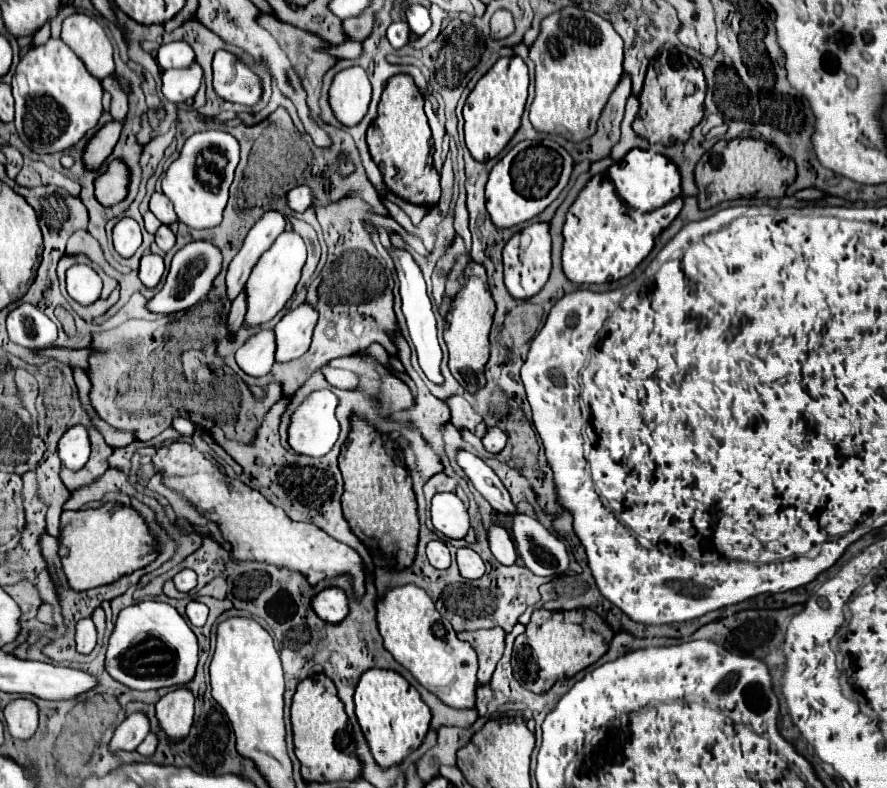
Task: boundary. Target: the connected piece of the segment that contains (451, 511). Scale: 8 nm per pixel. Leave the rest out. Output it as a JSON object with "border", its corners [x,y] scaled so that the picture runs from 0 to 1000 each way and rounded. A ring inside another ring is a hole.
{"border":[[[501,624],[487,632],[487,665],[503,683],[521,685],[530,673],[530,655],[514,627]]]}

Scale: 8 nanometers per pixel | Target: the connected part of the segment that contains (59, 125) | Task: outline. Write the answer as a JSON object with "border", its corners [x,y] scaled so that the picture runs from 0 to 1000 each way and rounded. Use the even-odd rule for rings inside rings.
{"border":[[[56,48],[50,58],[32,63],[32,69],[23,76],[18,94],[14,99],[14,119],[18,127],[18,165],[23,178],[41,195],[61,195],[72,193],[88,183],[99,165],[104,165],[115,147],[115,119],[117,112],[110,99],[106,99],[95,79],[65,48]]]}

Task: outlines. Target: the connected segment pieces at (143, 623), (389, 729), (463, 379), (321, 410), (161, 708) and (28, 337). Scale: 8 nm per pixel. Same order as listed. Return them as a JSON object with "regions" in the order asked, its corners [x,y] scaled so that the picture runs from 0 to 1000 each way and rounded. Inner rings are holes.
{"regions":[[[[162,761],[133,779],[122,815],[122,855],[149,876],[180,876],[210,871],[219,863],[223,845],[223,815],[210,787],[192,766]]],[[[419,848],[410,853],[399,881],[399,891],[404,919],[408,921],[419,962],[428,975],[435,977],[451,970],[455,962],[462,959],[464,952],[469,952],[476,944],[487,906],[483,896],[476,891],[471,876],[462,871],[458,860],[453,860],[444,850]]],[[[530,332],[523,343],[523,353],[521,353],[521,368],[516,371],[516,376],[510,383],[510,391],[503,401],[503,414],[501,414],[501,431],[505,437],[505,447],[507,447],[507,472],[510,477],[519,485],[519,490],[534,500],[541,492],[546,492],[548,482],[546,482],[546,464],[552,454],[552,414],[555,414],[555,404],[557,404],[557,381],[555,373],[550,368],[550,358],[548,358],[548,343],[546,338]]],[[[359,495],[352,497],[329,525],[327,530],[327,541],[325,541],[325,563],[331,574],[343,576],[343,579],[352,579],[352,581],[361,581],[365,576],[370,576],[377,566],[377,561],[381,558],[381,533],[377,528],[377,520],[381,515],[381,505],[372,497],[372,495]],[[343,528],[343,536],[340,536]]],[[[212,873],[196,876],[180,886],[176,893],[176,911],[183,929],[189,934],[192,942],[201,944],[205,942],[214,924],[219,911],[219,883]]],[[[23,386],[9,398],[11,431],[27,442],[52,442],[63,431],[63,414],[38,386]]]]}

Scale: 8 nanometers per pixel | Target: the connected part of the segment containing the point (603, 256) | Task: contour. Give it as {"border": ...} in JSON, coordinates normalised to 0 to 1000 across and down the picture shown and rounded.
{"border":[[[683,221],[670,223],[654,244],[638,272],[634,338],[647,360],[679,360],[708,350],[737,315],[740,297],[746,294],[769,266],[769,251],[735,269],[713,266],[694,244]]]}

